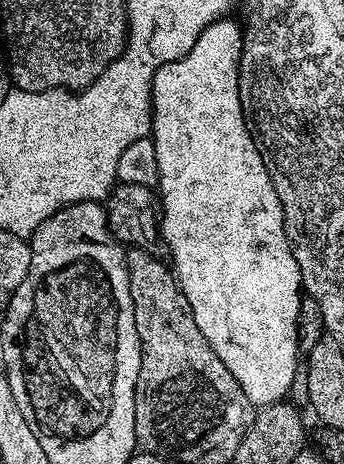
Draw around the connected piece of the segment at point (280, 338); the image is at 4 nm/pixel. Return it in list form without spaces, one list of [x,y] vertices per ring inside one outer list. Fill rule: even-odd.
[[[219,19],[213,21],[205,31],[200,35],[200,39],[196,39],[196,44],[192,47],[192,51],[188,51],[188,55],[184,55],[180,59],[176,59],[172,63],[164,63],[154,72],[154,79],[150,82],[150,107],[152,110],[152,138],[156,147],[156,162],[159,167],[158,181],[156,184],[157,192],[160,194],[162,202],[162,228],[160,230],[161,240],[166,241],[166,245],[170,248],[169,260],[172,262],[172,268],[175,277],[178,279],[178,285],[182,288],[182,293],[188,299],[188,307],[192,307],[192,315],[196,319],[196,327],[200,327],[200,331],[204,331],[204,339],[208,339],[208,343],[212,347],[212,351],[216,351],[216,355],[220,355],[220,363],[224,363],[224,367],[228,367],[228,371],[232,371],[232,375],[236,379],[236,383],[240,383],[240,387],[244,391],[244,395],[249,399],[255,407],[265,407],[274,405],[276,402],[283,400],[289,394],[292,387],[292,379],[296,367],[300,364],[300,354],[298,352],[298,312],[300,311],[300,303],[302,302],[304,293],[302,287],[302,276],[300,275],[300,267],[296,263],[296,255],[292,251],[290,241],[286,237],[286,224],[282,218],[282,204],[276,195],[276,187],[272,183],[272,179],[268,175],[268,167],[264,163],[264,159],[260,155],[260,151],[254,142],[254,134],[250,132],[249,125],[246,124],[246,116],[242,110],[240,103],[240,91],[238,90],[238,61],[242,58],[242,30],[243,26],[238,25],[231,19]]]

